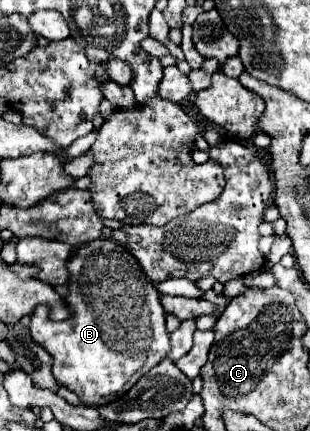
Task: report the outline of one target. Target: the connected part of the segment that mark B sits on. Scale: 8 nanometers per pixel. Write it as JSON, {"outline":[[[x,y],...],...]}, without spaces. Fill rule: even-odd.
{"outline":[[[113,238],[77,246],[67,268],[69,294],[65,304],[71,310],[71,318],[55,322],[49,306],[37,306],[31,314],[29,330],[33,340],[53,356],[55,380],[73,390],[81,404],[103,406],[125,394],[137,378],[169,354],[161,294],[139,262]]]}

